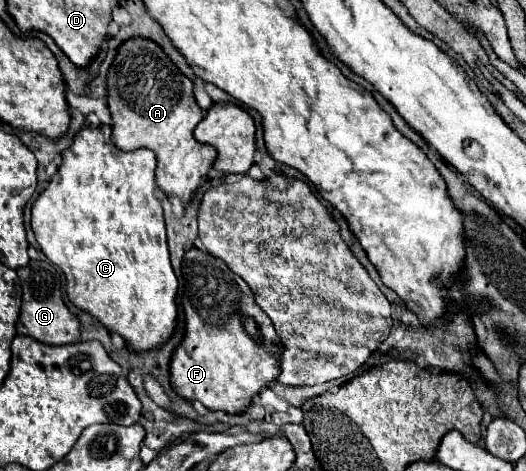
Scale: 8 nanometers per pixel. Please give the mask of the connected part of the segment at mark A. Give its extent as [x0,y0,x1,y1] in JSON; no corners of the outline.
[107,39,215,203]

